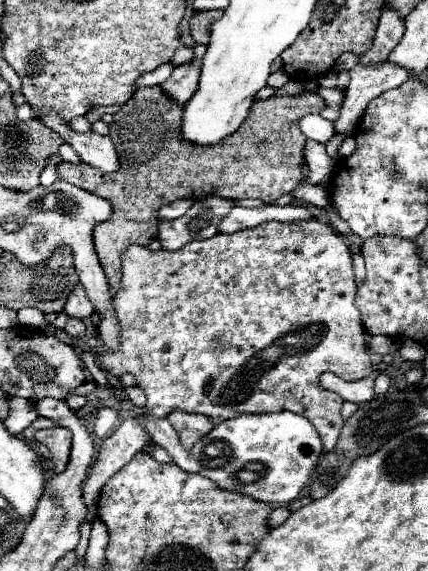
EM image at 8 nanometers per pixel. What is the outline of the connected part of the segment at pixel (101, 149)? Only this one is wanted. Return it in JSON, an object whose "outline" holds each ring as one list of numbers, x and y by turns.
{"outline":[[51,113,45,115,41,121,45,121,47,127,63,135,63,139,77,151,77,155,83,159,83,163,101,169,103,173,113,173,119,169,119,157,113,147,113,141,109,137,103,137,95,131,89,133,75,133,69,125,63,125,59,115]]}

